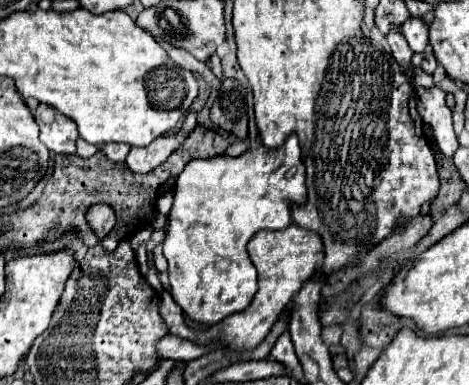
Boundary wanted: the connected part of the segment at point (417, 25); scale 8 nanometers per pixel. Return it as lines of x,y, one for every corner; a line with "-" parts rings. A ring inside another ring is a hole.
411,16
409,20
403,22
403,34
405,40
409,42
413,52
423,52
427,46
427,32
429,32
429,24
425,18
421,16

